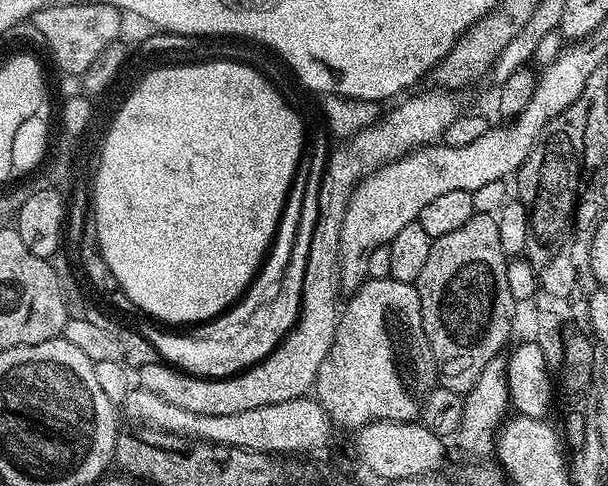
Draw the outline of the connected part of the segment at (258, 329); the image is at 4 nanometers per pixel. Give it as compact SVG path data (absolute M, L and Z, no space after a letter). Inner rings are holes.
M243 293L241 301L231 301L231 305L233 307L221 313L221 317L213 315L201 325L145 323L145 336L158 356L176 369L194 373L196 377L231 377L266 359L292 326L288 321L251 321L261 309L261 303L251 297L243 297Z

